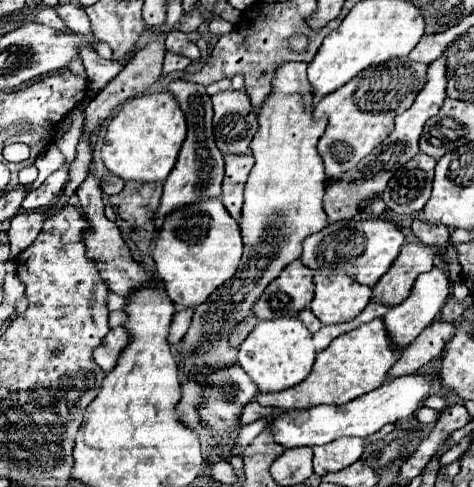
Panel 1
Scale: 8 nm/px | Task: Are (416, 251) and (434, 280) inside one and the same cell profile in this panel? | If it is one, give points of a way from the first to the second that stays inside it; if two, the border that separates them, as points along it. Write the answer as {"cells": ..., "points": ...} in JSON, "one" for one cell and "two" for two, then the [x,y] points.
{"cells":"two","points":[[390,306],[401,304],[406,298],[408,298],[410,292],[412,291],[412,286],[416,281],[416,278],[420,274],[432,270],[433,266]]}

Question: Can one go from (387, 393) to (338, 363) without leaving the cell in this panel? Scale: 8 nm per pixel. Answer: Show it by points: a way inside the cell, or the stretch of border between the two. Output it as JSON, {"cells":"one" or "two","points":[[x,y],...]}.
{"cells":"two","points":[[285,411],[303,410],[319,405],[347,404],[353,399],[359,398],[361,395],[380,387],[390,378]]}

